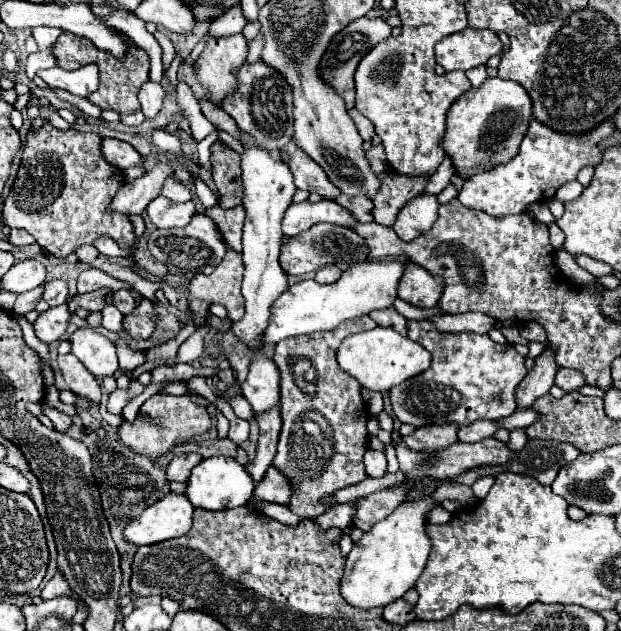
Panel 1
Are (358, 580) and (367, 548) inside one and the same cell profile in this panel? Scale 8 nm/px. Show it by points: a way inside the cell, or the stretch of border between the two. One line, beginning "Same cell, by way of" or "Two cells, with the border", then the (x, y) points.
Same cell, by way of (372, 566)

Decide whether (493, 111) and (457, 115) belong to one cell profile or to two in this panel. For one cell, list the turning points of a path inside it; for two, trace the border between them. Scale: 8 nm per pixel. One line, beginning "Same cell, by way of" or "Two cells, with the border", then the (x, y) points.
Same cell, by way of (475, 109)

